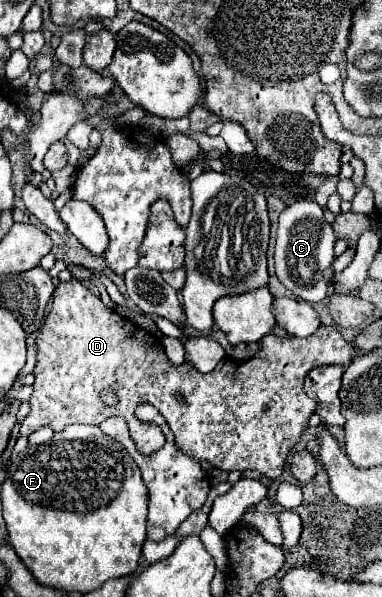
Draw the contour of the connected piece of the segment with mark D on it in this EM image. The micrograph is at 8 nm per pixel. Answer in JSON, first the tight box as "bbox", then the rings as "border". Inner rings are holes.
{"bbox":[20,278,356,480],"border":[[[72,278],[56,288],[52,308],[36,338],[38,364],[34,368],[34,396],[30,398],[30,414],[20,422],[20,434],[28,436],[40,426],[50,426],[54,432],[62,432],[70,424],[100,424],[108,416],[122,416],[132,434],[134,410],[138,404],[148,402],[164,414],[170,430],[176,436],[178,448],[188,456],[196,460],[208,460],[220,470],[256,470],[270,480],[278,480],[284,472],[288,452],[300,442],[304,430],[308,428],[308,418],[316,410],[316,402],[302,390],[306,374],[324,364],[348,366],[356,356],[356,350],[342,338],[336,326],[322,326],[318,332],[314,332],[314,336],[308,338],[278,338],[274,334],[266,334],[260,344],[262,348],[258,356],[246,362],[234,362],[226,358],[210,374],[202,374],[186,362],[174,368],[170,366],[164,346],[156,336],[136,328],[136,324],[132,324],[128,318],[122,318],[114,310],[104,308],[96,294]],[[104,388],[116,390],[116,406],[108,408],[100,404],[98,394]]]}

